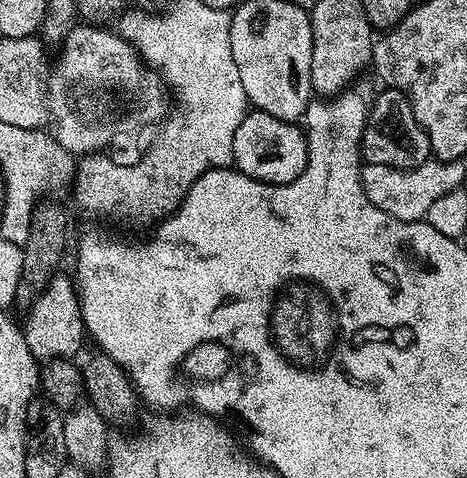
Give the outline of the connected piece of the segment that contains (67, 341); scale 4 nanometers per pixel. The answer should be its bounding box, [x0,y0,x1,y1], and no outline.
[23,273,86,364]

